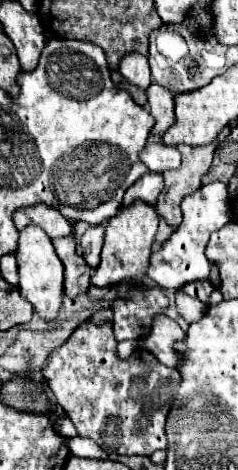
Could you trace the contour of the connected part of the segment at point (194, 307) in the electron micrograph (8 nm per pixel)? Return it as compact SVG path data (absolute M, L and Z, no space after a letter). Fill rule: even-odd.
M183 292L183 294L177 294L177 300L187 300L187 306L179 306L179 312L187 322L197 322L205 314L205 304L197 302L197 298L189 298Z

